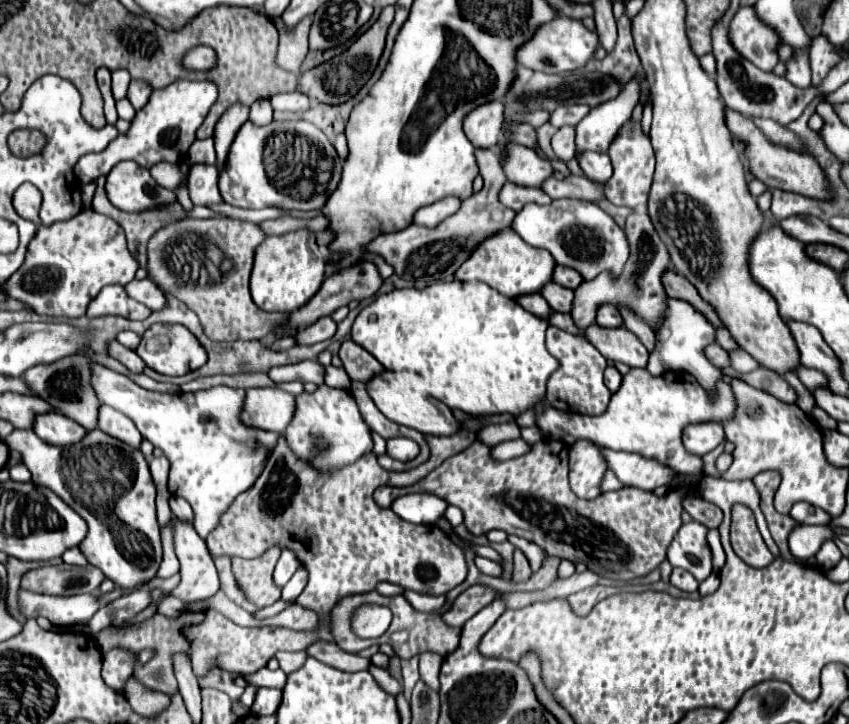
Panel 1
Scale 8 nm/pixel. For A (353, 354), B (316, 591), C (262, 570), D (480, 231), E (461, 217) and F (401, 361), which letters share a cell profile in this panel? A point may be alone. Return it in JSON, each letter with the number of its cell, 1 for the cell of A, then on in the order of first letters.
{"A":1,"B":2,"C":3,"D":4,"E":4,"F":5}

